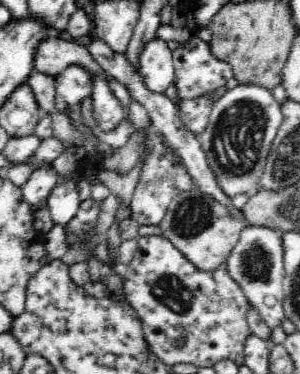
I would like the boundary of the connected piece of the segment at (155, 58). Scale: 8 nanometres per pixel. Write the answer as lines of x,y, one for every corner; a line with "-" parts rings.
153,38
145,50
141,50
139,62
139,75
144,87
153,94
163,94
174,81
174,64
172,63
172,50
167,43

